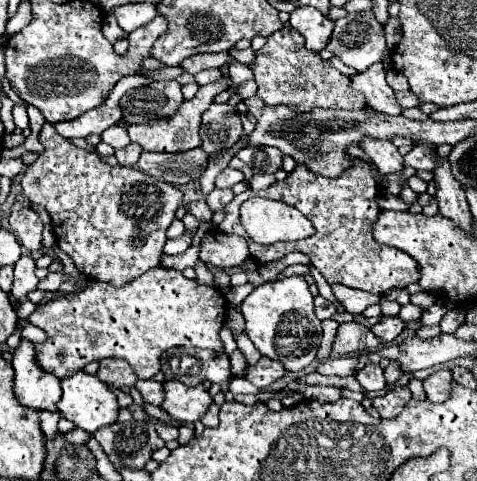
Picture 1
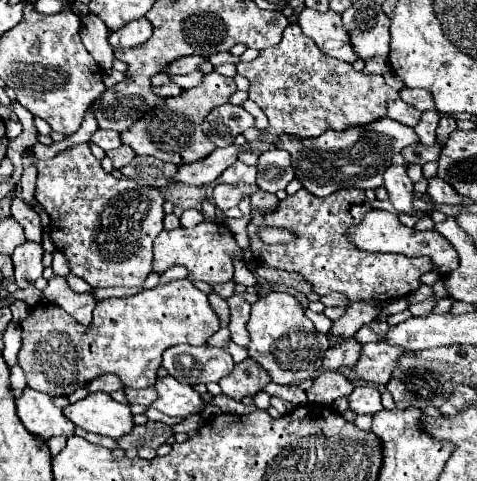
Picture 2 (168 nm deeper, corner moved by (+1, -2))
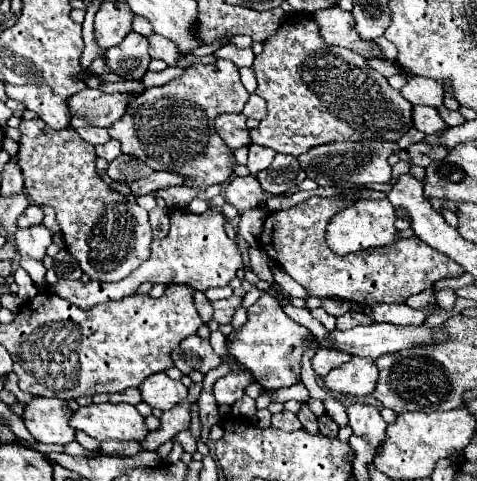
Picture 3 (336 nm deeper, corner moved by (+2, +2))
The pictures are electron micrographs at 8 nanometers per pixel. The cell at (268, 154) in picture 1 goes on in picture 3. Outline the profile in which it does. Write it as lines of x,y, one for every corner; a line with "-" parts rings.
276,154
274,164
268,170
258,172
256,178
266,192
286,194
286,192
294,192
298,188
298,174
300,174
300,182
306,180
306,174
296,156

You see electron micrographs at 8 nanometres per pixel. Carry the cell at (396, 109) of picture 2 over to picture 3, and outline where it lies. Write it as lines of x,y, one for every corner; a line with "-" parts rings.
414,106
414,128
424,134
436,134
446,130
446,122
440,118
436,108
428,106

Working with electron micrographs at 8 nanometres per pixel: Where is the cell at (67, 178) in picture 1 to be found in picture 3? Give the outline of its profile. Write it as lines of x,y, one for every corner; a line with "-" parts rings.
40,118
34,120
22,120
20,124
20,152
18,152
18,164
24,172
24,188
30,200
38,206
52,206
56,210
56,220
64,232
64,242
68,252
80,262
82,270
92,278
100,282
118,282
126,278
130,272
134,272
144,260
148,260
150,254
150,242
152,242
152,230
148,222
148,212
136,204
136,196
120,196
116,190
112,190
94,168
96,154
94,146
84,142
74,128
64,130
52,130
46,126

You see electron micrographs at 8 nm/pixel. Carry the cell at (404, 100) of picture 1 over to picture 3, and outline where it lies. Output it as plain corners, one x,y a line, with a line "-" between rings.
410,76
406,86
402,88
404,98
414,106
442,106
444,90
436,80
428,80
422,76

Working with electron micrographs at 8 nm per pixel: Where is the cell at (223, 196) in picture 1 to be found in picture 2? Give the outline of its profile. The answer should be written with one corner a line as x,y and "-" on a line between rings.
217,184
213,188
213,202
219,210
227,210
231,206
237,206
243,194
255,194
255,190
255,184

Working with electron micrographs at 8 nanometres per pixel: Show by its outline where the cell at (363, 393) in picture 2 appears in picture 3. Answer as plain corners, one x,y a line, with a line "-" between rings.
354,402
348,408
348,418
352,432
364,438
374,448
376,454
376,450
380,450
380,442
384,442
384,430
386,430
386,422
382,420
378,408
370,404

